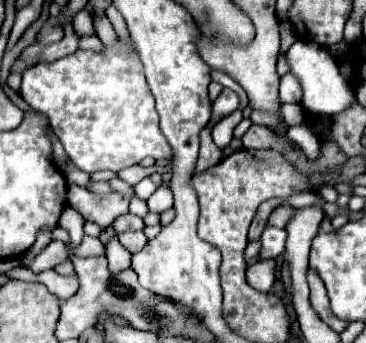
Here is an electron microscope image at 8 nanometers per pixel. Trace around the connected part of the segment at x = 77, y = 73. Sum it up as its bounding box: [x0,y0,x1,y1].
[19,40,171,174]

